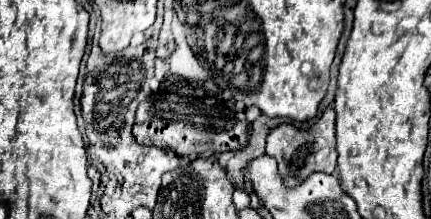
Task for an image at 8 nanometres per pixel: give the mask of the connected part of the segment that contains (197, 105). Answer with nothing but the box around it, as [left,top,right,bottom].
[134,77,252,159]

